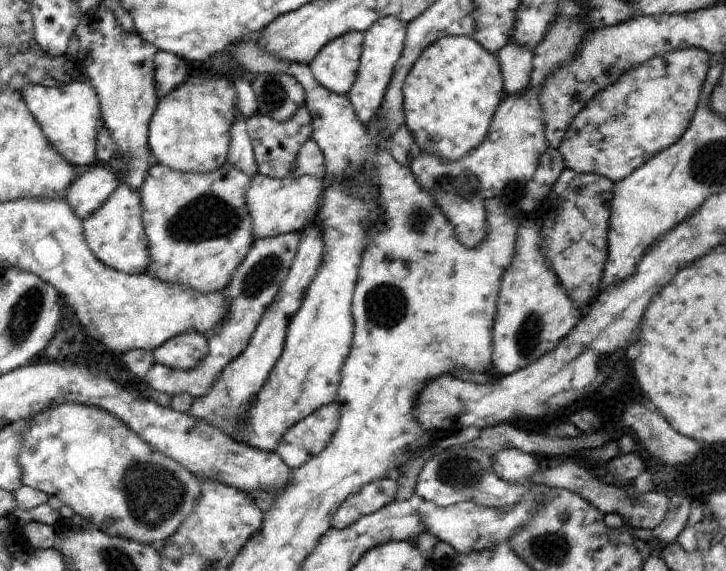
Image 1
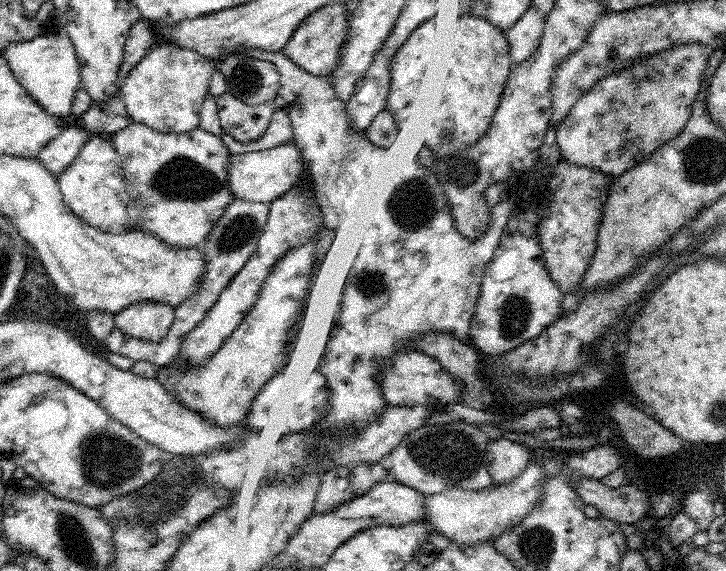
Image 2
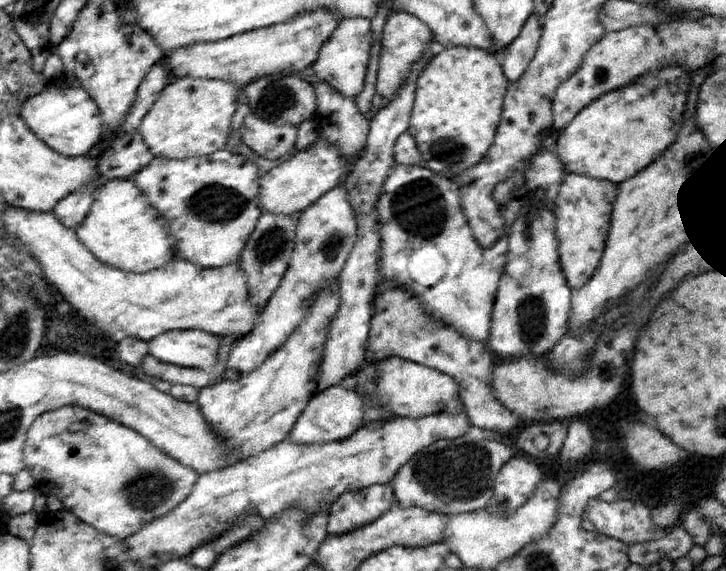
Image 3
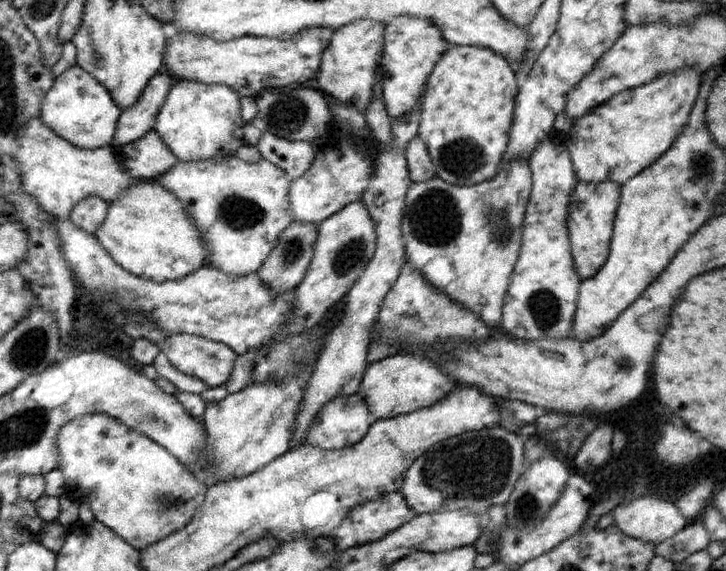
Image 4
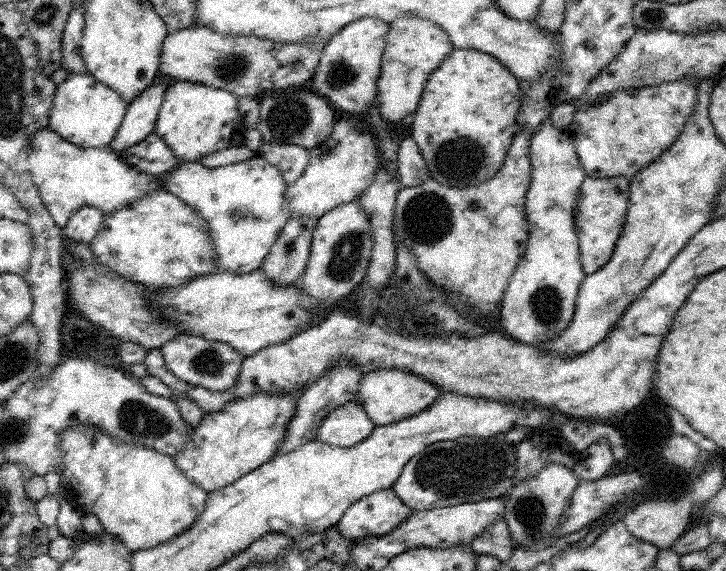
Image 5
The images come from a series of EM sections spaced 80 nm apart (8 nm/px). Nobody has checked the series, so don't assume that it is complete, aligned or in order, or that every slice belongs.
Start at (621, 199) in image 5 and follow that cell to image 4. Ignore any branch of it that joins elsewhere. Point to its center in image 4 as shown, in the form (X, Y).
(593, 209)

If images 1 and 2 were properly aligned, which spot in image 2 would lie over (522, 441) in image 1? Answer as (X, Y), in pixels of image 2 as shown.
(502, 427)

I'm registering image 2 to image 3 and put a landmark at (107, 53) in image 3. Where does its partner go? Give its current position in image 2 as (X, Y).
(97, 6)

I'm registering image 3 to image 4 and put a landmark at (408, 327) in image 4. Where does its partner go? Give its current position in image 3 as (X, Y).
(403, 327)

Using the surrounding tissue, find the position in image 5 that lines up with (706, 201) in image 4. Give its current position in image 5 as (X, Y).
(715, 196)

